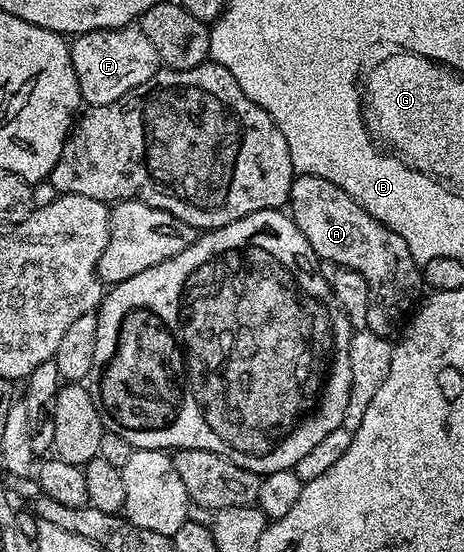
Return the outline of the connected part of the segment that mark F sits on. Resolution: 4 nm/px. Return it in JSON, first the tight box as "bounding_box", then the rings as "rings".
{"bounding_box":[70,24,160,106],"rings":[[[137,24],[79,33],[70,41],[70,54],[76,83],[80,83],[80,95],[87,106],[117,103],[140,83],[148,83],[160,68],[156,47],[152,47],[148,35]]]}

